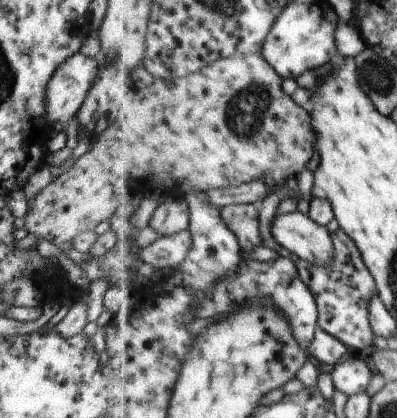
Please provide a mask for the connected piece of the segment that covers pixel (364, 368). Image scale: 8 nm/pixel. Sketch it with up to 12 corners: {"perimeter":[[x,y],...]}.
{"perimeter":[[366,356],[332,370],[349,397],[367,392],[374,378]]}

